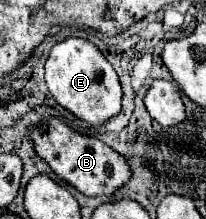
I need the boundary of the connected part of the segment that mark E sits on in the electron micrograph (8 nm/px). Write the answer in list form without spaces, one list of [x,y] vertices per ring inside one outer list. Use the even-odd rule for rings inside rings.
[[[68,37],[50,49],[46,59],[46,83],[58,105],[90,125],[100,125],[120,113],[122,89],[116,71],[102,51],[88,39]]]

